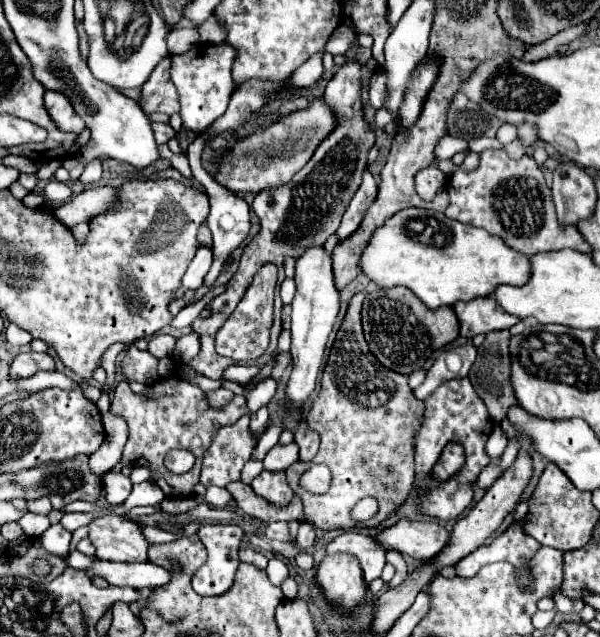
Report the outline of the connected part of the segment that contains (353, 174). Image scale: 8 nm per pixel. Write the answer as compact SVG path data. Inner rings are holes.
M347 61L327 83L325 89L325 101L337 115L339 125L335 131L317 147L311 161L293 175L293 179L275 191L261 191L255 195L253 209L261 221L261 231L253 237L253 241L245 247L243 257L239 261L239 269L233 275L233 279L227 285L227 291L215 297L215 311L209 319L197 319L193 323L195 331L201 333L201 351L197 357L193 357L187 365L203 377L209 379L221 379L223 371L233 365L231 359L217 355L215 351L215 335L217 329L223 327L223 323L229 319L229 315L235 311L237 303L243 299L247 287L253 281L253 275L261 269L265 263L273 263L279 269L279 277L283 275L283 261L285 257L301 257L305 249L313 245L323 245L339 227L341 217L355 193L355 189L361 185L361 177L367 171L367 153L375 145L375 129L365 121L363 103L361 103L361 63L359 61Z

